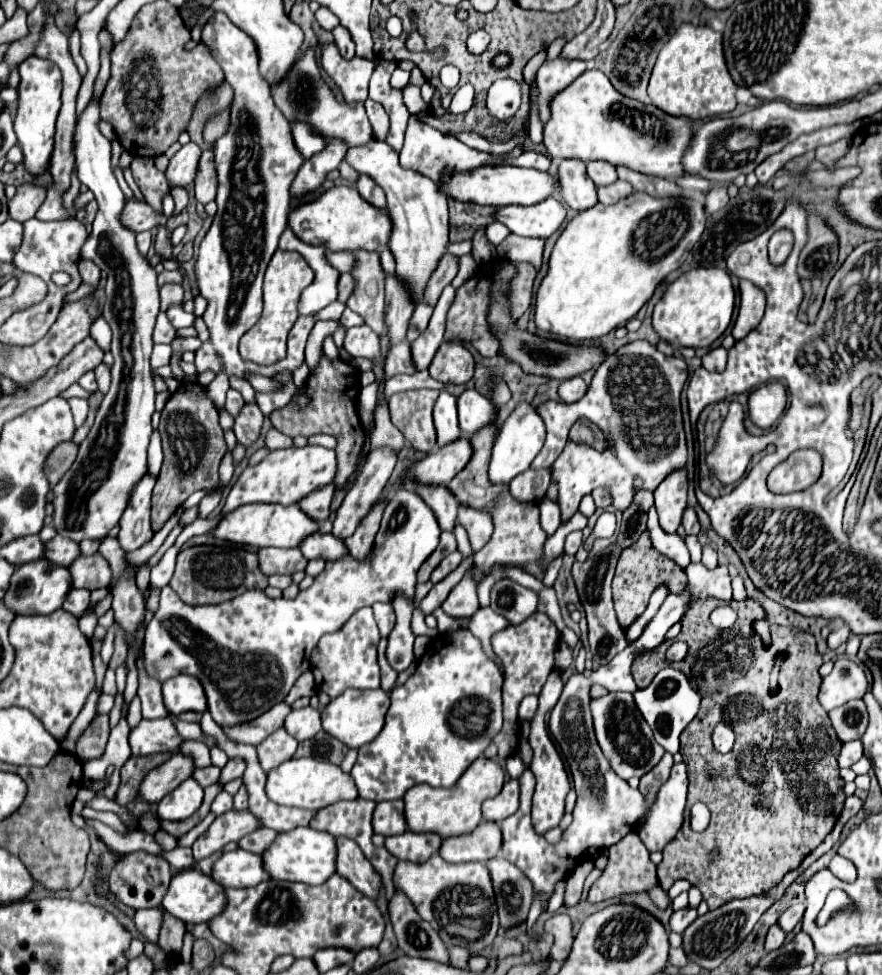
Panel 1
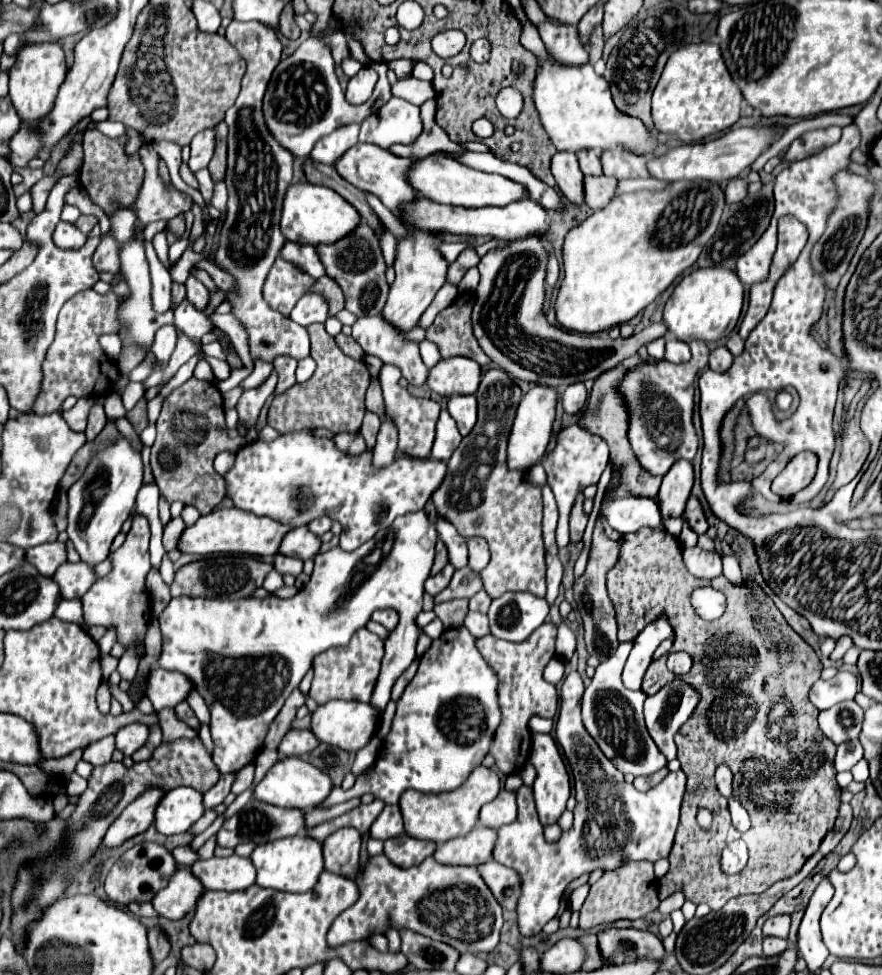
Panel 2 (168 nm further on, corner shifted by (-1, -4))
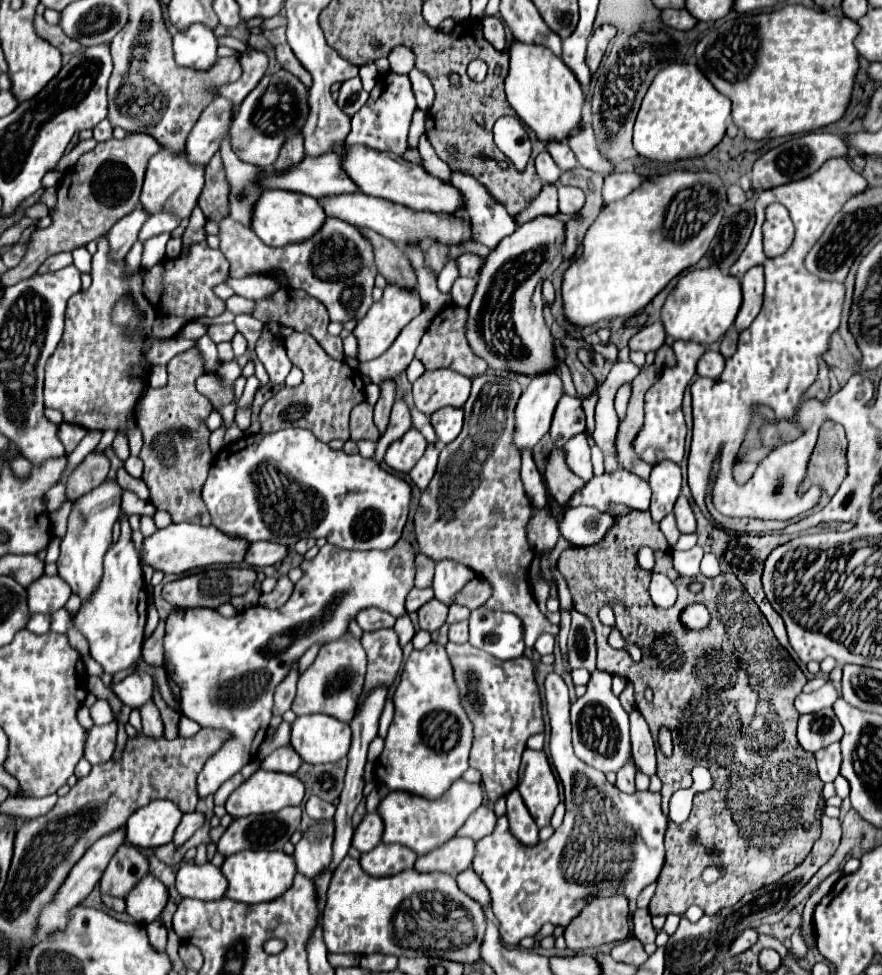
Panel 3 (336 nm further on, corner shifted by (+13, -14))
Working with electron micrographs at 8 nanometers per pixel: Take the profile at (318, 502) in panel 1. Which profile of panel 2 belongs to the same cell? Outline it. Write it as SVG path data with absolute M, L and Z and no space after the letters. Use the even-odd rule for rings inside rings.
M317 518L315 522L311 522L309 524L309 530L315 534L315 536L321 536L321 534L325 534L327 530L331 530L331 520L329 518Z

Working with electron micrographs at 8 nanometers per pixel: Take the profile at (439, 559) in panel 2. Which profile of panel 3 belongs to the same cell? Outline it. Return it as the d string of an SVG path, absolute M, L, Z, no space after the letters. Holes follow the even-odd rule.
M421 552L417 554L417 558L415 558L415 568L417 568L415 586L417 586L417 588L427 588L427 586L431 586L433 566L435 566L435 562L429 560L429 556L425 556L425 554L421 554Z

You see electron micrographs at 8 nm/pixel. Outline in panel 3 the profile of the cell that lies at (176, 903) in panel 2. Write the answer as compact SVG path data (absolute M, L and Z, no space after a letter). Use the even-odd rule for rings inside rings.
M147 874L125 898L127 914L139 922L149 924L161 916L169 902L169 890L155 876Z

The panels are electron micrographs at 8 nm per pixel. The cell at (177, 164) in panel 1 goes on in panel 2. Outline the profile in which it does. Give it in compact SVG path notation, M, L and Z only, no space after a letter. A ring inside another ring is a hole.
M207 128L199 132L191 142L191 158L189 158L191 172L207 168L209 160L213 158L213 152L215 152L215 128Z

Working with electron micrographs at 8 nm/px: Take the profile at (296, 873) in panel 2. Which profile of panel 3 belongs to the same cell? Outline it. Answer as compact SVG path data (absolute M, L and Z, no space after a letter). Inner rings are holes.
M245 850L225 858L221 872L229 882L229 890L225 894L227 898L243 904L259 904L259 902L269 902L269 900L275 900L277 896L283 896L289 884L293 884L293 876L297 874L297 868L295 868L293 856L285 854L283 850L277 850L277 852Z

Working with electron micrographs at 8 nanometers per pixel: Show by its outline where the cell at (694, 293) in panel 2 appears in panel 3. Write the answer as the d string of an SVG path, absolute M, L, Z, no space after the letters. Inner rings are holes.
M717 266L705 270L691 270L683 274L675 290L667 296L661 322L665 334L673 340L691 340L695 344L713 344L717 342L727 328L731 328L737 312L741 308L741 284L737 278L723 274Z

